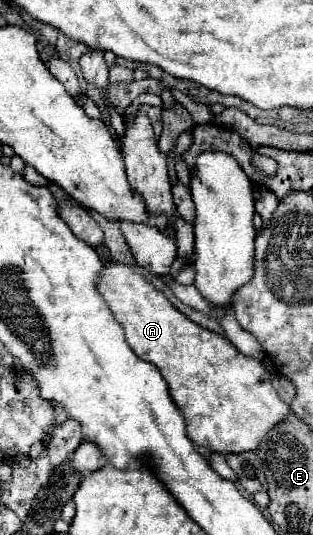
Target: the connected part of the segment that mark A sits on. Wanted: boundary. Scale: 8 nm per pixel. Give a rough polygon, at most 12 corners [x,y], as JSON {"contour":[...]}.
{"contour":[[136,270],[98,290],[198,446],[256,450],[290,416],[262,362]]}

